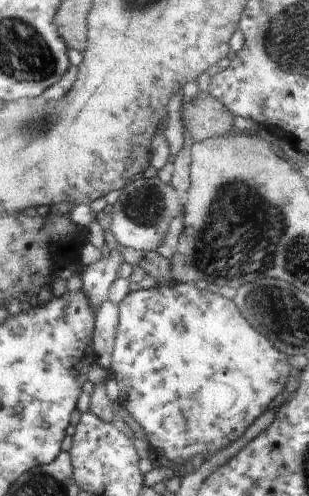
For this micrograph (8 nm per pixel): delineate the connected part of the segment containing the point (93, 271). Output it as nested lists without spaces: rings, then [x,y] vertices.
[[[120,249],[104,252],[105,255],[96,263],[89,264],[82,274],[82,292],[88,296],[90,306],[96,308],[96,312],[100,305],[107,300],[108,290],[114,284],[118,274],[118,268],[123,262]]]

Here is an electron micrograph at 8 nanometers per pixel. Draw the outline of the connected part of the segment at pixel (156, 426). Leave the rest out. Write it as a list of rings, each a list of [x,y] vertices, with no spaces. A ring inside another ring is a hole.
[[[178,283],[173,286],[162,285],[149,289],[141,289],[137,292],[130,292],[126,298],[118,304],[119,323],[117,328],[117,336],[113,345],[111,356],[111,367],[108,371],[111,373],[110,378],[116,380],[118,388],[120,388],[120,398],[122,400],[122,408],[131,414],[136,422],[148,436],[149,446],[156,450],[158,456],[164,456],[168,462],[172,464],[184,464],[187,460],[191,460],[194,456],[202,456],[204,459],[210,458],[216,452],[224,449],[230,442],[240,438],[253,422],[263,411],[266,411],[268,404],[275,400],[284,390],[286,380],[290,376],[290,369],[293,367],[288,361],[289,356],[280,352],[274,345],[260,336],[250,323],[242,316],[236,304],[231,299],[212,293],[204,289],[200,290],[196,284]]]

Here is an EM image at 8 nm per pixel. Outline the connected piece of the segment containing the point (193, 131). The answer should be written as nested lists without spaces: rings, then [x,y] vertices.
[[[200,91],[192,104],[183,104],[181,119],[195,143],[235,130],[233,114],[210,93]]]

